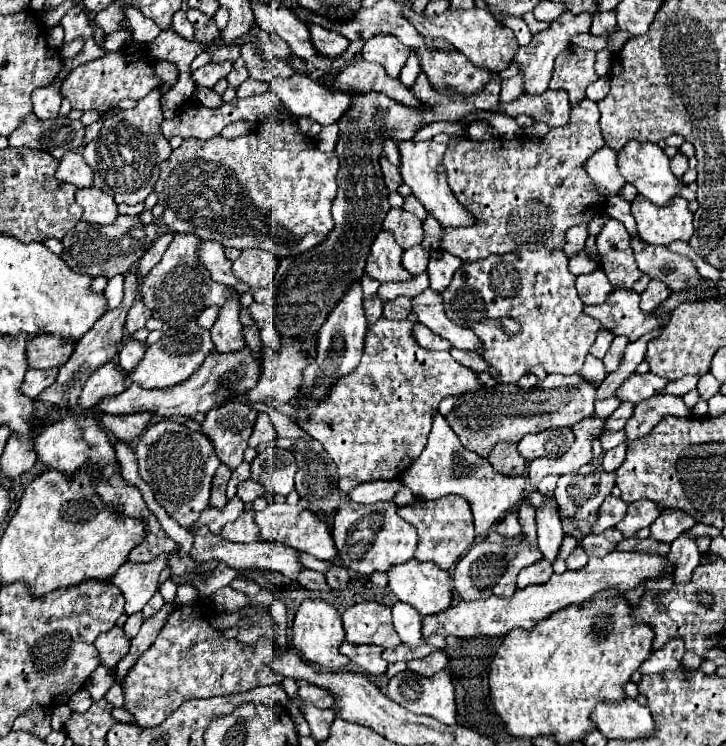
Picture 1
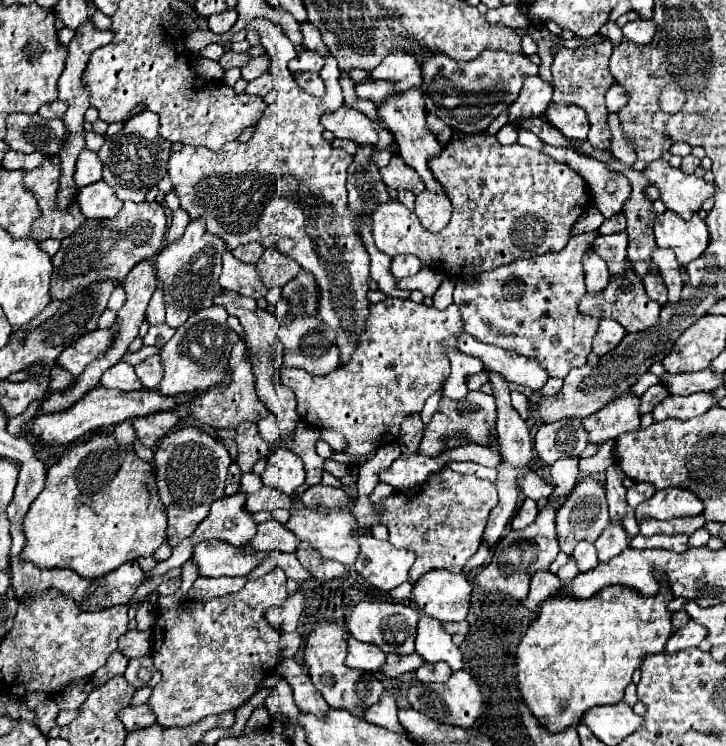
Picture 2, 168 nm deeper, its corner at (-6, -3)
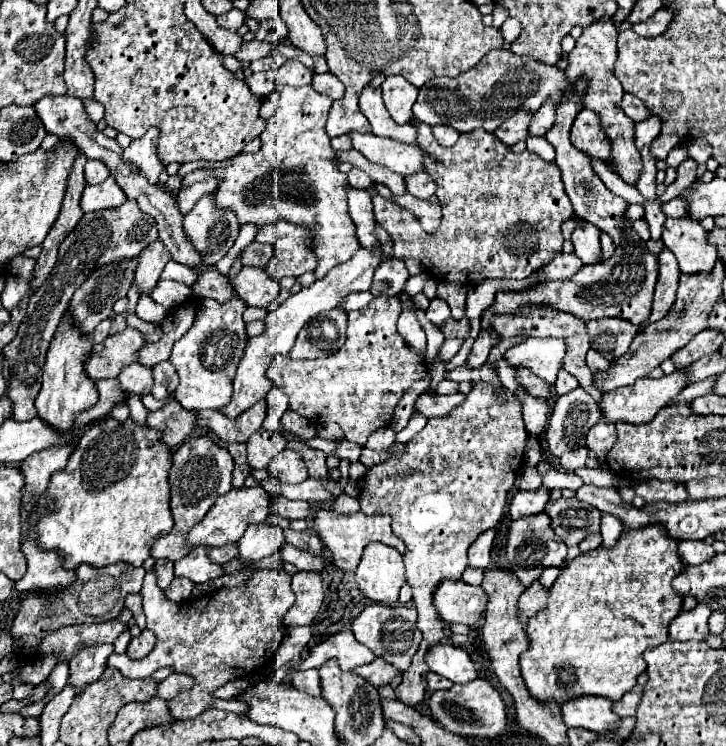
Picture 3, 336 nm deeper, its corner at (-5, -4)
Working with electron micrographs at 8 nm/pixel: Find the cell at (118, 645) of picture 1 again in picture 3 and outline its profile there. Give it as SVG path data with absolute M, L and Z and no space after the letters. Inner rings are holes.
M142 630L140 636L136 636L136 638L130 640L130 644L126 648L126 656L132 658L132 660L140 660L140 658L144 658L154 648L154 642L156 642L154 632Z

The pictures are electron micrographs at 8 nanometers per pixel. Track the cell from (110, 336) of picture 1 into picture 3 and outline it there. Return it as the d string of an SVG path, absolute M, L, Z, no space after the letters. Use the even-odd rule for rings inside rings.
M160 240L152 242L146 250L142 250L142 254L138 256L138 266L134 274L134 286L138 288L140 296L146 296L154 290L168 260L170 260L170 254L166 254L166 248L162 246Z

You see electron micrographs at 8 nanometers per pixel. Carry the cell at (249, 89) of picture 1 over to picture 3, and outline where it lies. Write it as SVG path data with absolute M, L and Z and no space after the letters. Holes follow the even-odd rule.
M258 72L258 74L252 74L250 78L246 78L246 84L248 84L248 88L256 94L256 96L260 96L260 98L264 98L264 96L268 96L270 92L274 92L274 88L276 88L276 72Z

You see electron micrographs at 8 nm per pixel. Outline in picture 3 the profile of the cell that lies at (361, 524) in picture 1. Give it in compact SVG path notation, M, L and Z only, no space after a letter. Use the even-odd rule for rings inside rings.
M372 542L370 546L366 546L356 568L356 582L372 602L396 604L398 590L406 582L402 554L392 546Z

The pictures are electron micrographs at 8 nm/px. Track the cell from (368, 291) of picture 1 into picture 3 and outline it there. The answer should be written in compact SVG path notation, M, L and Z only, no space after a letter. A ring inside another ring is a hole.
M358 250L358 254L354 254L354 258L350 258L350 262L344 262L342 266L336 266L336 270L330 270L330 274L326 274L326 278L316 280L308 288L302 288L298 294L290 296L284 304L280 304L278 310L268 312L268 316L264 320L264 332L254 336L254 338L250 338L248 344L246 344L244 356L240 360L240 366L236 370L236 378L234 378L234 396L232 396L230 404L220 408L220 410L226 416L236 418L238 414L242 414L242 410L246 410L246 406L252 406L254 402L258 402L258 398L264 398L268 394L268 390L272 388L272 382L266 376L266 370L268 370L268 366L272 362L272 356L288 354L290 348L296 342L296 336L298 336L300 328L310 318L336 308L340 298L346 298L352 292L370 290L372 278L374 278L374 270L378 266L380 266L380 258L376 258L374 254L370 254L366 250Z

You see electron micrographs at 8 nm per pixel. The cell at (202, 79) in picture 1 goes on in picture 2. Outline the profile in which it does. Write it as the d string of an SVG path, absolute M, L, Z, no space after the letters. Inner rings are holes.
M227 51L223 57L221 57L221 67L223 69L231 69L231 67L243 67L251 61L249 53L235 53L235 51Z

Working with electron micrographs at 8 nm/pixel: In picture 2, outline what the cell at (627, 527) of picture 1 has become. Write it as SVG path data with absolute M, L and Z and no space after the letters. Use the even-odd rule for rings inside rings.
M667 487L657 491L651 501L643 501L635 509L637 521L643 519L675 519L685 515L699 515L703 513L703 501L697 493L679 487Z

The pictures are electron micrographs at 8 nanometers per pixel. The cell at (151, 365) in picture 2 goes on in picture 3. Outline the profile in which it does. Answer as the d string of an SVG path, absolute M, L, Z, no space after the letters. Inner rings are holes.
M160 362L160 364L152 366L152 378L154 378L152 396L158 400L170 396L174 392L174 388L178 386L178 374L170 362Z

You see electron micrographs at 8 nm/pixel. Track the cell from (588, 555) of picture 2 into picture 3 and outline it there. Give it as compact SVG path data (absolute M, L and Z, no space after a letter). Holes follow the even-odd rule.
M590 534L580 542L580 552L592 552L592 550L600 548L600 544L602 544L600 534Z

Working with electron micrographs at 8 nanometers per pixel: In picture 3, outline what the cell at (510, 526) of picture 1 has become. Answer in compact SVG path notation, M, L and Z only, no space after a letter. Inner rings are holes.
M542 486L536 492L516 492L510 504L510 518L512 520L520 520L524 516L532 516L532 514L540 514L548 502L548 490Z

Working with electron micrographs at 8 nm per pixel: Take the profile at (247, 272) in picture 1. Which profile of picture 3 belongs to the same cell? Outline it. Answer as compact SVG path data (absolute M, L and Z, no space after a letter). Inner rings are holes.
M272 222L258 230L260 240L274 246L274 256L270 258L266 272L274 280L282 280L286 276L298 278L304 272L312 272L314 256L310 254L312 238L310 234L296 224L290 222Z

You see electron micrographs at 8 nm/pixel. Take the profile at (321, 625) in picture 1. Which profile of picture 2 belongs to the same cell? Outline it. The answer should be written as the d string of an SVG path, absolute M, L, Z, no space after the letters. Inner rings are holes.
M333 621L315 625L315 631L307 637L305 665L309 667L309 675L315 683L315 687L323 693L323 697L331 709L347 709L355 717L363 719L363 713L381 699L381 693L385 691L385 687L373 673L349 669L343 665L345 651L347 651L345 639L347 639L347 631Z

